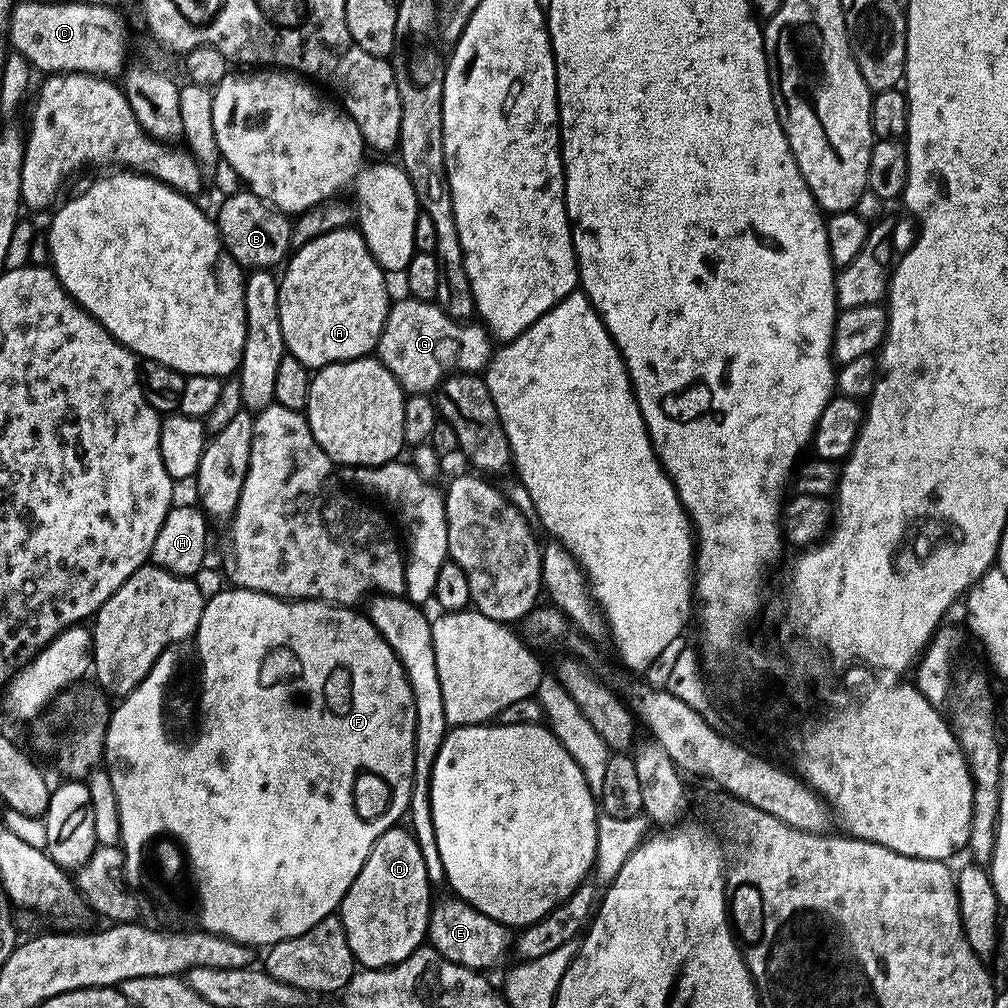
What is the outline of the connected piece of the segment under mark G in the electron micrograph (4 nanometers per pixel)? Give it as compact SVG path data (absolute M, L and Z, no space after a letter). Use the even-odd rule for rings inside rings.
M407 299L389 307L374 353L405 393L432 394L443 385L445 376L483 373L494 351L494 341L483 324L450 318L431 300Z

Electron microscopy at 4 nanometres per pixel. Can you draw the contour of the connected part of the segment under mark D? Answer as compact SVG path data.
M397 826L386 830L374 842L358 878L346 890L338 909L342 926L346 930L346 942L350 942L352 957L360 968L389 968L414 954L425 943L428 935L428 919L434 903L434 886L426 870L426 858L407 827Z

